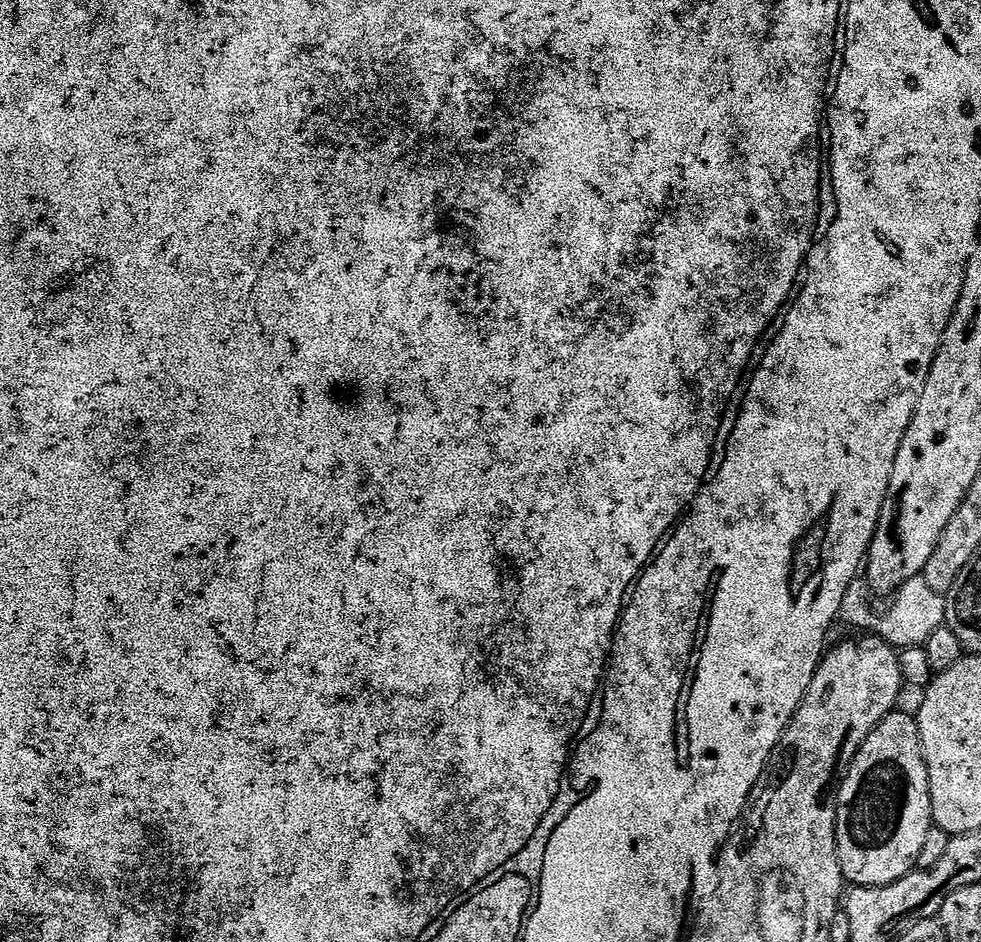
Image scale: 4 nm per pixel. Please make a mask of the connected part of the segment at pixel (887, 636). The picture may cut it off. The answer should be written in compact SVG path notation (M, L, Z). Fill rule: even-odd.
M921 574L904 583L893 593L888 607L882 612L872 611L872 592L867 583L857 580L846 592L840 607L839 621L846 623L860 632L873 633L897 650L919 648L928 643L930 635L945 625L945 602L943 593L930 588Z

